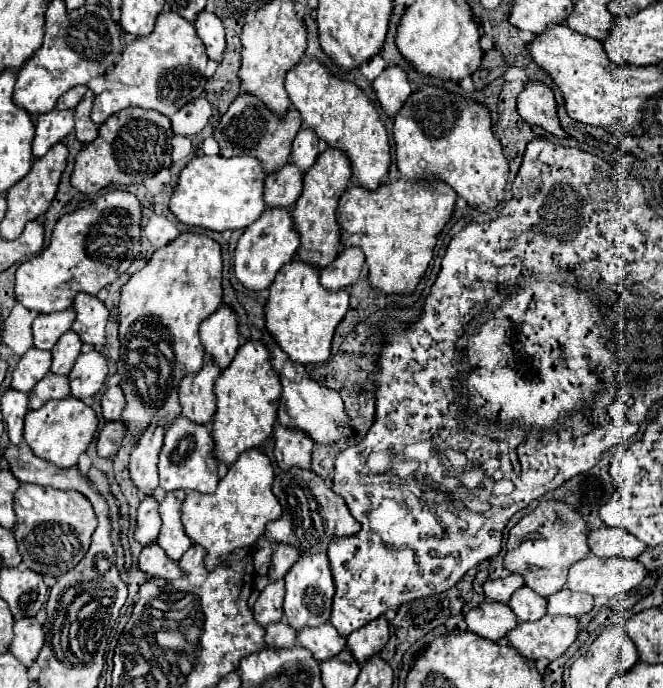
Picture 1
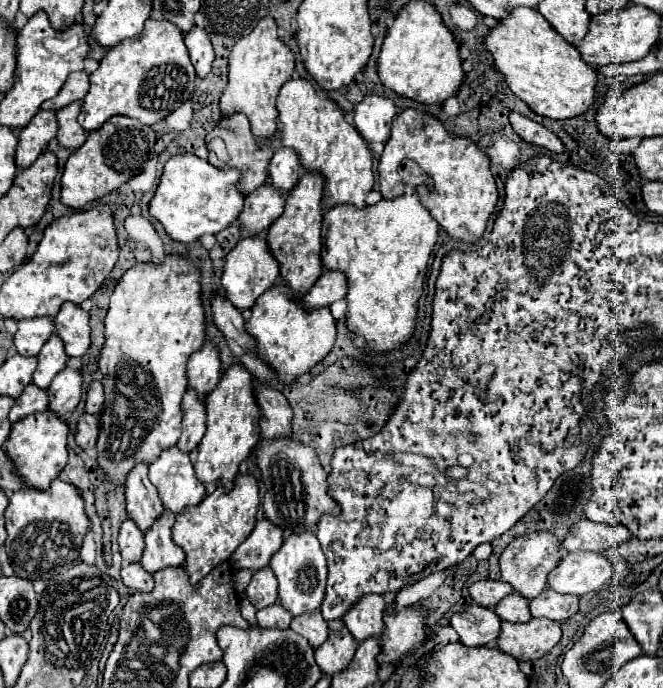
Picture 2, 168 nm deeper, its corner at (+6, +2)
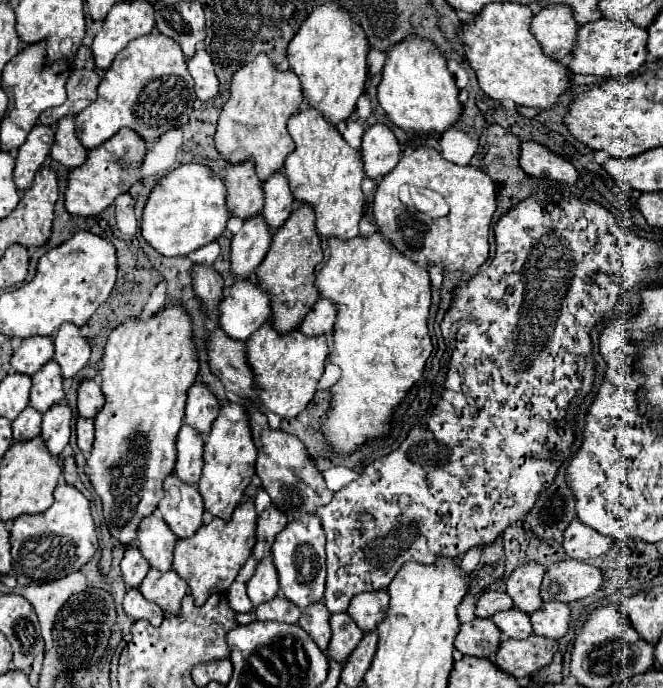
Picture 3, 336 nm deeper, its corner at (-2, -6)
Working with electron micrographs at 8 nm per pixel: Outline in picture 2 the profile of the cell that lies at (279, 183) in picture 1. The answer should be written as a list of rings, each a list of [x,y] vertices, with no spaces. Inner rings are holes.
[[[266,183],[248,193],[244,211],[238,219],[248,227],[248,233],[268,231],[268,227],[282,215],[284,203],[286,197],[278,189]]]

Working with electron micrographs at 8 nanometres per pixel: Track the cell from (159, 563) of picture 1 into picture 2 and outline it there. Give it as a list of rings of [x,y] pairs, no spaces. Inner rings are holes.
[[[128,563],[122,567],[122,581],[130,591],[152,591],[154,575],[150,575],[142,563]]]

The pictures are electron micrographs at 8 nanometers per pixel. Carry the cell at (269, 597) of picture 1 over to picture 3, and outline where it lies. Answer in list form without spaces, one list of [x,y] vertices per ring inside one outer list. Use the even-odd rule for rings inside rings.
[[[264,557],[256,563],[256,571],[250,577],[250,581],[246,583],[248,589],[248,597],[252,601],[254,607],[258,607],[264,601],[274,599],[274,595],[278,595],[280,587],[278,587],[278,575],[274,571],[274,563],[270,557]]]

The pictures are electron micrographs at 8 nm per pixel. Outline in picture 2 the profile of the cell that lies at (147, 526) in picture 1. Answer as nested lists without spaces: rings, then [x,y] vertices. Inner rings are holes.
[[[130,517],[120,527],[118,545],[120,545],[120,553],[122,553],[124,561],[134,563],[134,561],[138,561],[142,557],[142,551],[144,551],[144,533],[142,533],[142,529]]]

